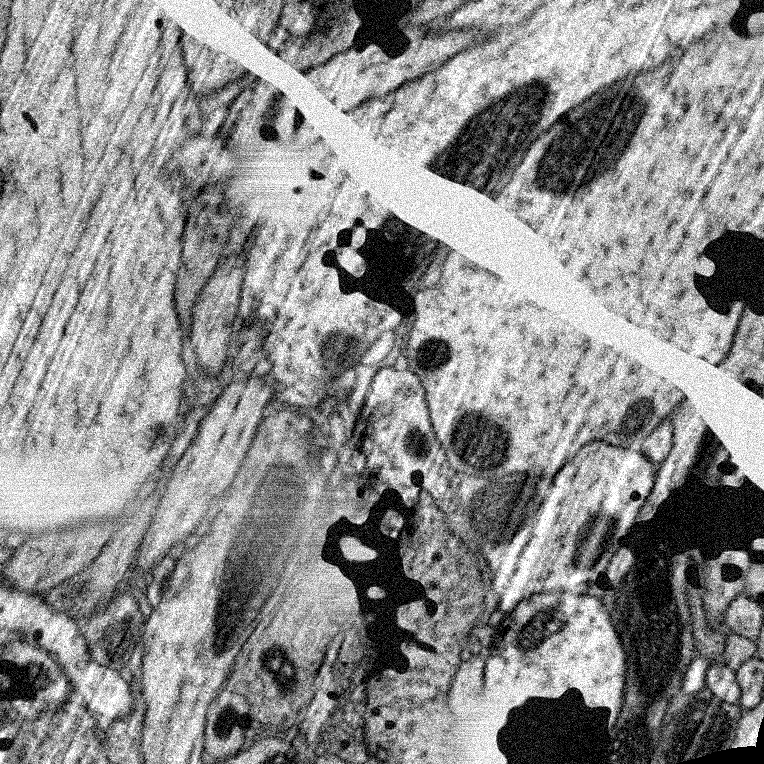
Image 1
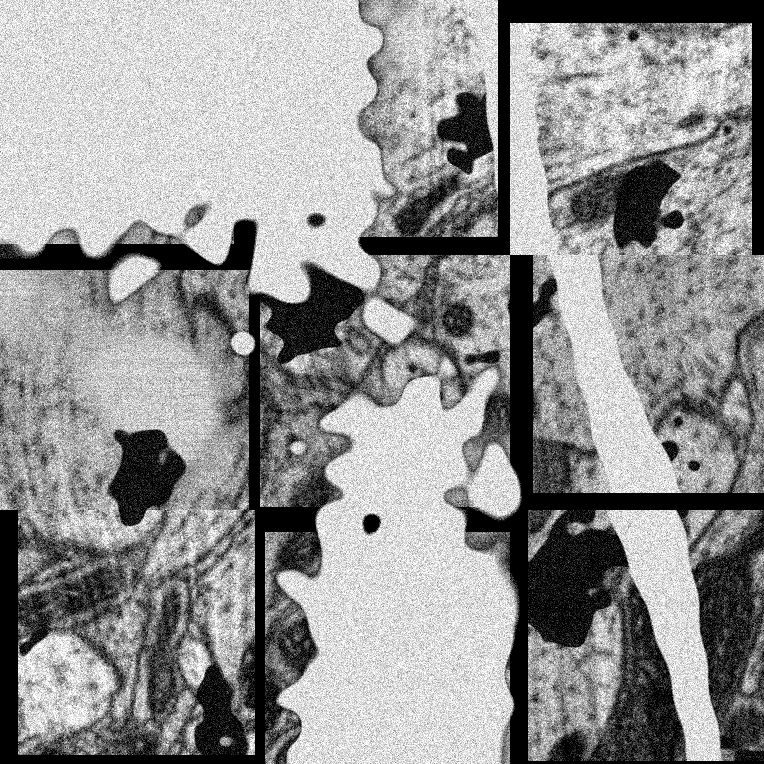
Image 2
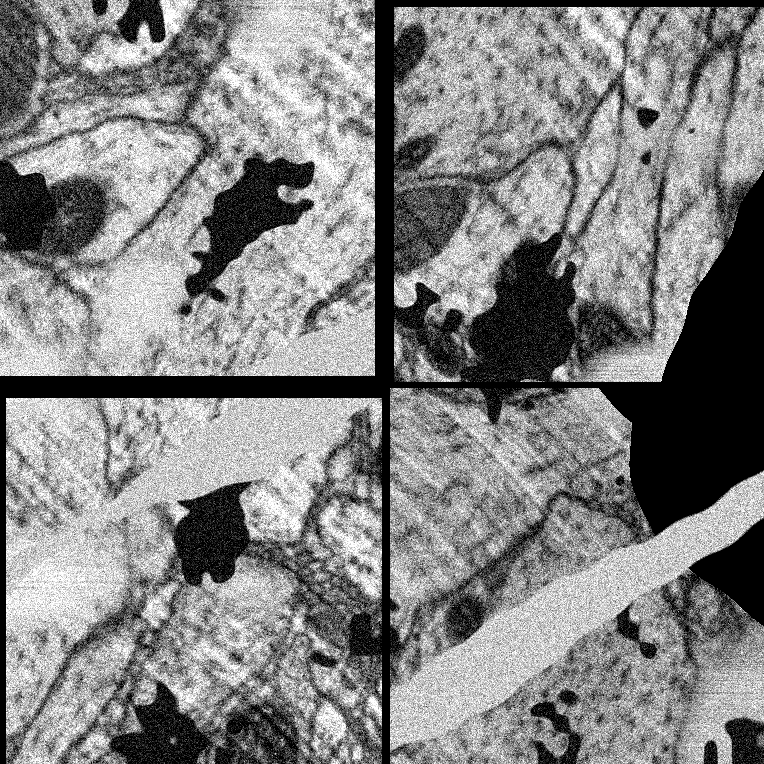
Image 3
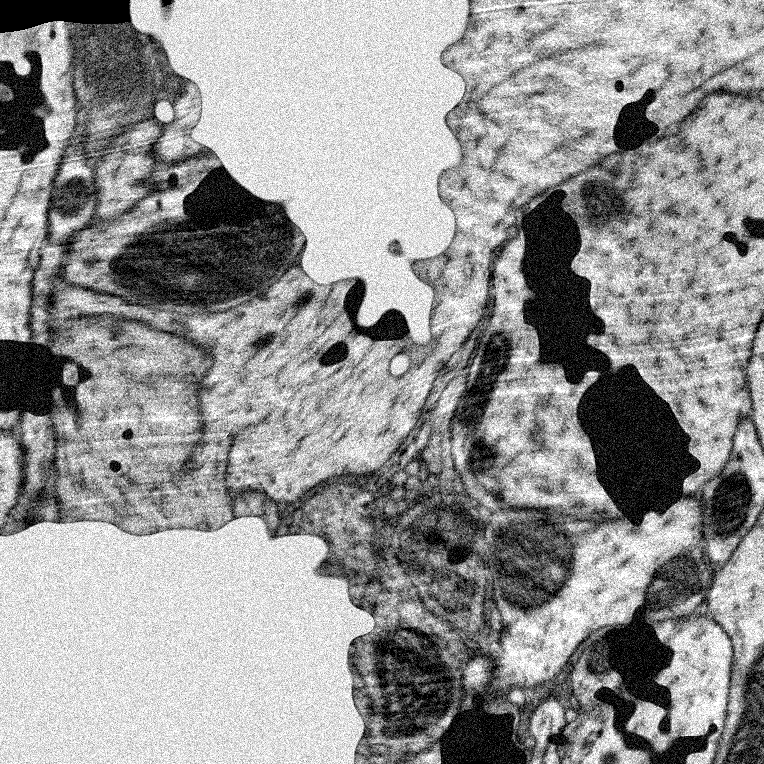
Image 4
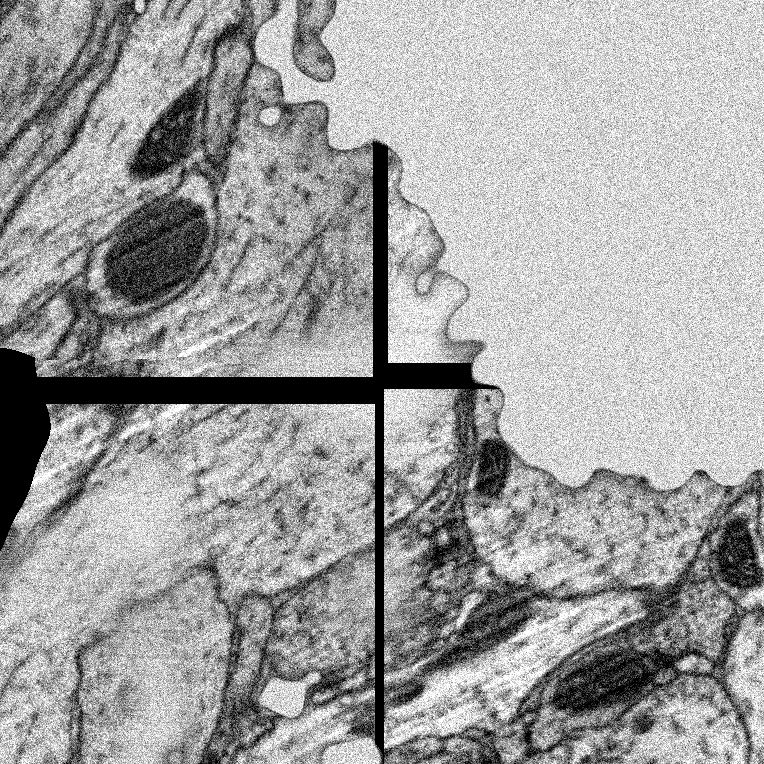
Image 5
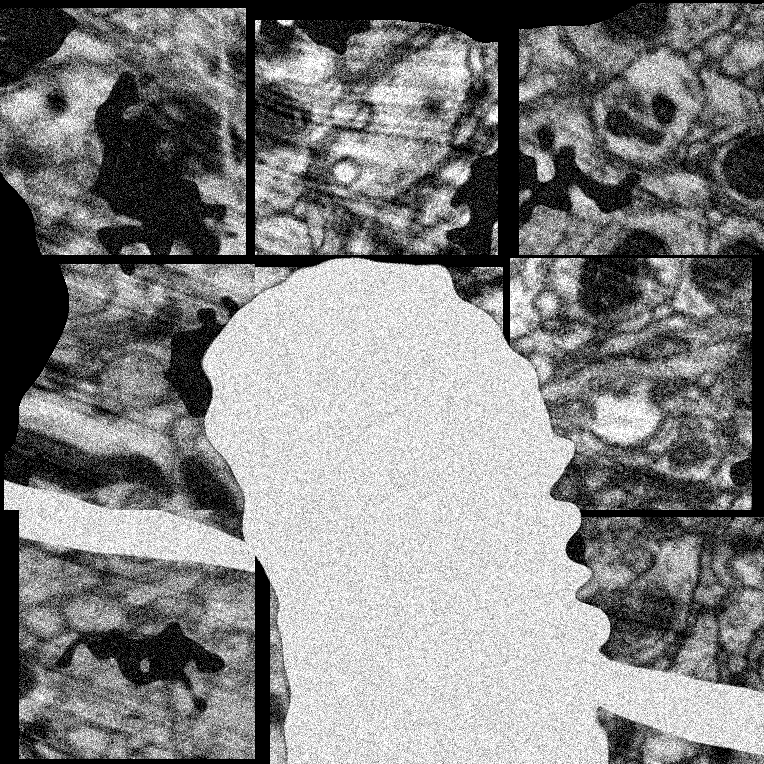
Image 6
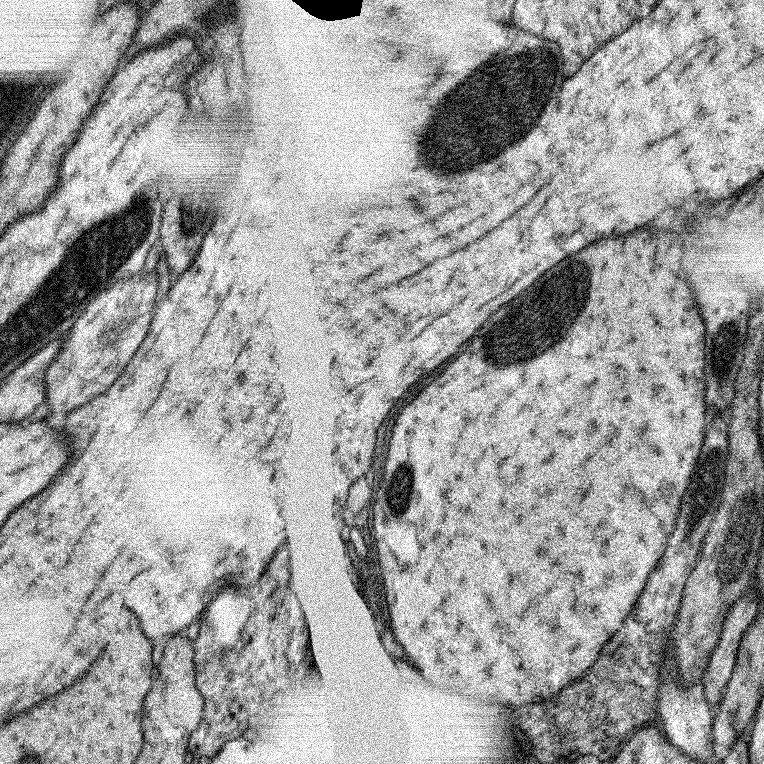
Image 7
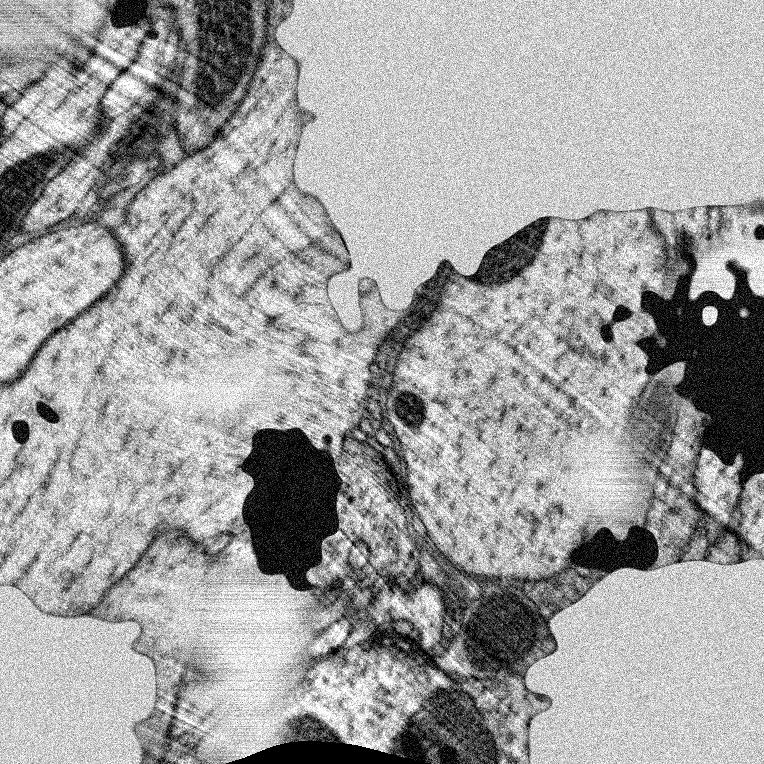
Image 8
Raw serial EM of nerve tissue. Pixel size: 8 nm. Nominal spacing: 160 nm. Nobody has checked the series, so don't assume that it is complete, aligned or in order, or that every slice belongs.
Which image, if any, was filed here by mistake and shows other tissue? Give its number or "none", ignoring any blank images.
6

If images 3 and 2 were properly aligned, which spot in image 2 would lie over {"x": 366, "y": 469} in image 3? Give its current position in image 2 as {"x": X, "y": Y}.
{"x": 430, "y": 336}

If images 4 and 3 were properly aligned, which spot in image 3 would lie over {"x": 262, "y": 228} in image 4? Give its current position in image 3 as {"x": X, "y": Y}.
{"x": 91, "y": 194}

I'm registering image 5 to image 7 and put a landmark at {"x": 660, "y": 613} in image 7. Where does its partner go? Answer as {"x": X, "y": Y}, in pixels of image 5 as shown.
{"x": 737, "y": 542}

